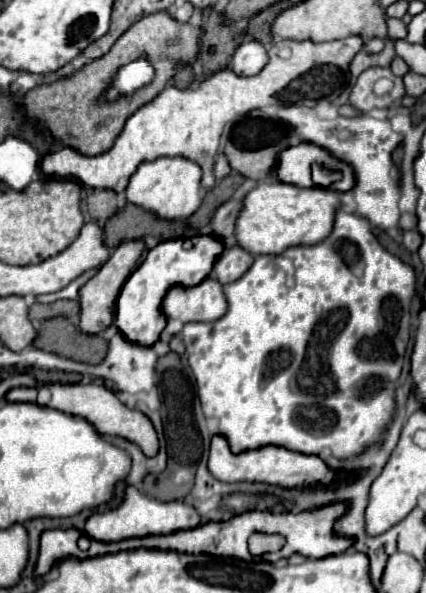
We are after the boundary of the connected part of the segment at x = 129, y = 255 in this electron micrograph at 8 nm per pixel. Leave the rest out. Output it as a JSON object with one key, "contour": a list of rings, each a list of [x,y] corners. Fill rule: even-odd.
{"contour":[[[142,239],[120,243],[118,249],[112,253],[112,257],[100,267],[100,271],[82,287],[82,291],[80,291],[80,303],[82,303],[80,329],[84,333],[102,333],[104,329],[108,329],[114,323],[114,301],[118,299],[118,293],[120,293],[122,285],[126,283],[128,275],[136,269],[144,249],[146,249],[146,243]]]}

